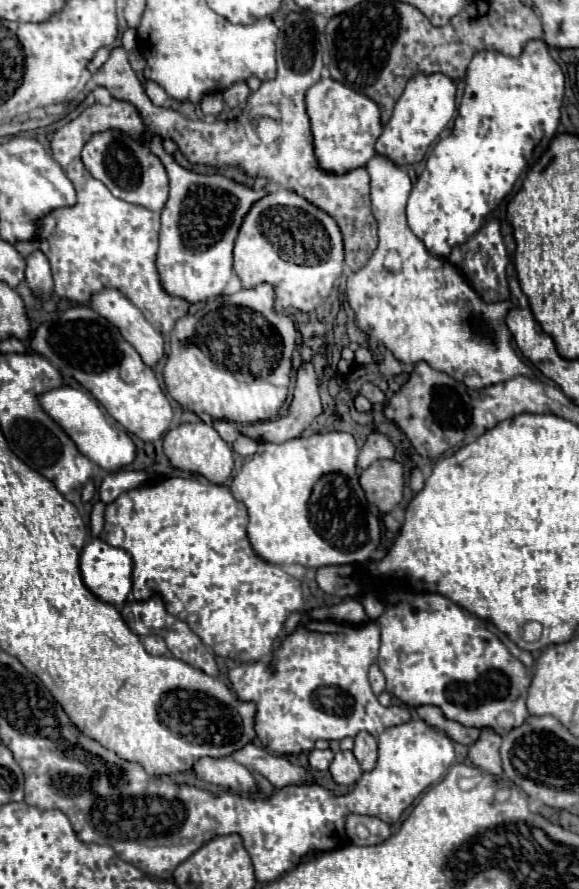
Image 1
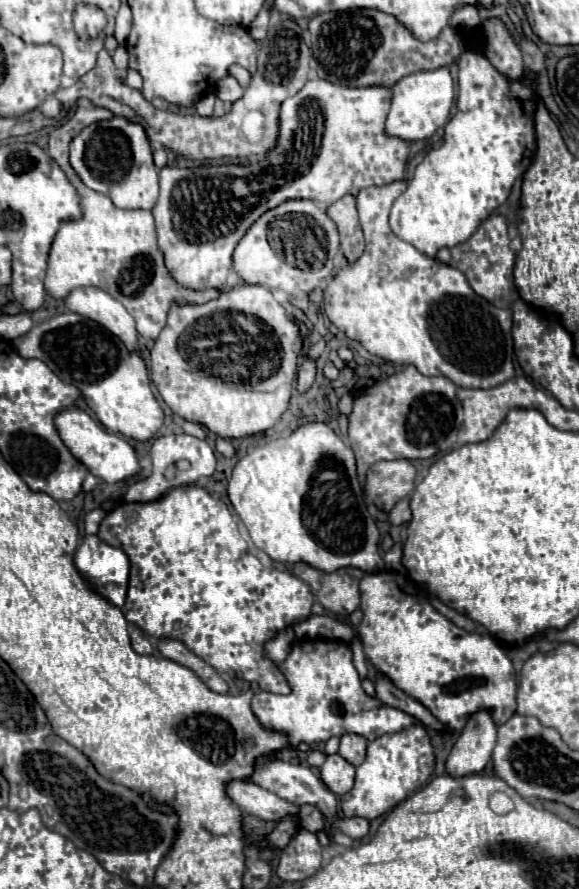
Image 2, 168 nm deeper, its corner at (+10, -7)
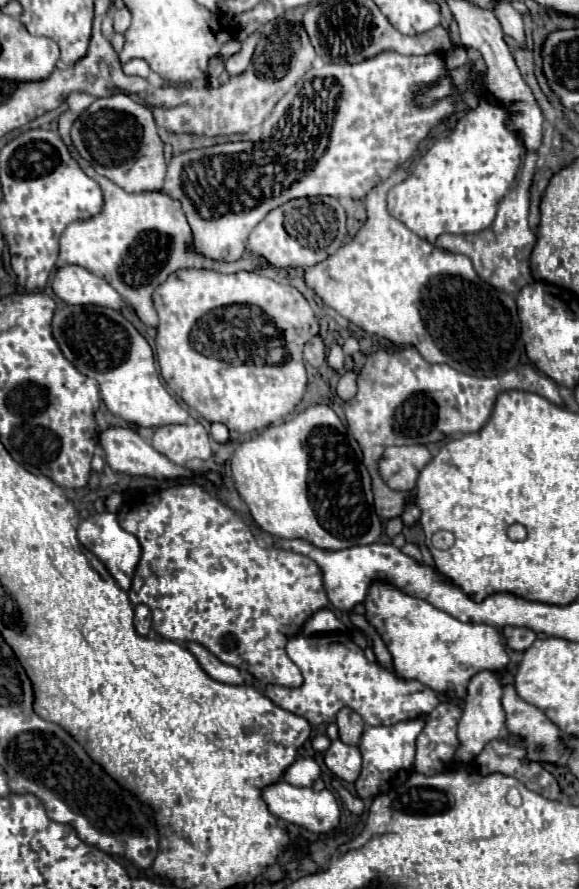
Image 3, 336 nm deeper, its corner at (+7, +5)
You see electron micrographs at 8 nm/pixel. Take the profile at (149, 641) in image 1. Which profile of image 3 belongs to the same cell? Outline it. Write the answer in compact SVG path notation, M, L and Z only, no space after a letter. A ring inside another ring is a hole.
M137 605L135 607L135 629L139 635L147 637L151 631L151 613L147 605Z

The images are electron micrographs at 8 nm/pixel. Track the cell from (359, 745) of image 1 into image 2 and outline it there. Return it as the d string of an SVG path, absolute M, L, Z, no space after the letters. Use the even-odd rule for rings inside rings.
M346 733L340 737L340 755L352 763L354 767L358 767L364 757L366 757L366 745L368 741L362 737L362 735L354 735L354 733Z

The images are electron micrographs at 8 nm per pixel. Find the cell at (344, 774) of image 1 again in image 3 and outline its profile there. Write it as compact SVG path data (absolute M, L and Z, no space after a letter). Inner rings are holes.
M333 741L325 751L325 765L333 775L343 781L355 781L361 771L361 753L359 747L347 745L343 741Z

